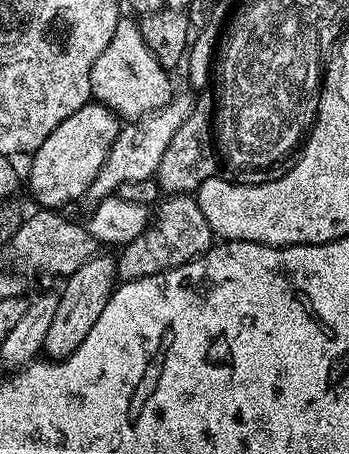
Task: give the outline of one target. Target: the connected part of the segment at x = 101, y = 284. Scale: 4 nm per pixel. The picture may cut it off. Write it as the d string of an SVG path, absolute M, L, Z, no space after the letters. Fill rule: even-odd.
M98 254L90 258L90 262L82 262L82 266L78 266L78 270L74 270L74 274L70 274L63 281L64 289L60 288L58 292L58 310L51 320L42 349L45 357L62 360L78 350L78 346L82 346L83 339L86 334L90 334L94 322L98 322L102 310L106 310L106 302L117 287L116 259L115 255Z

